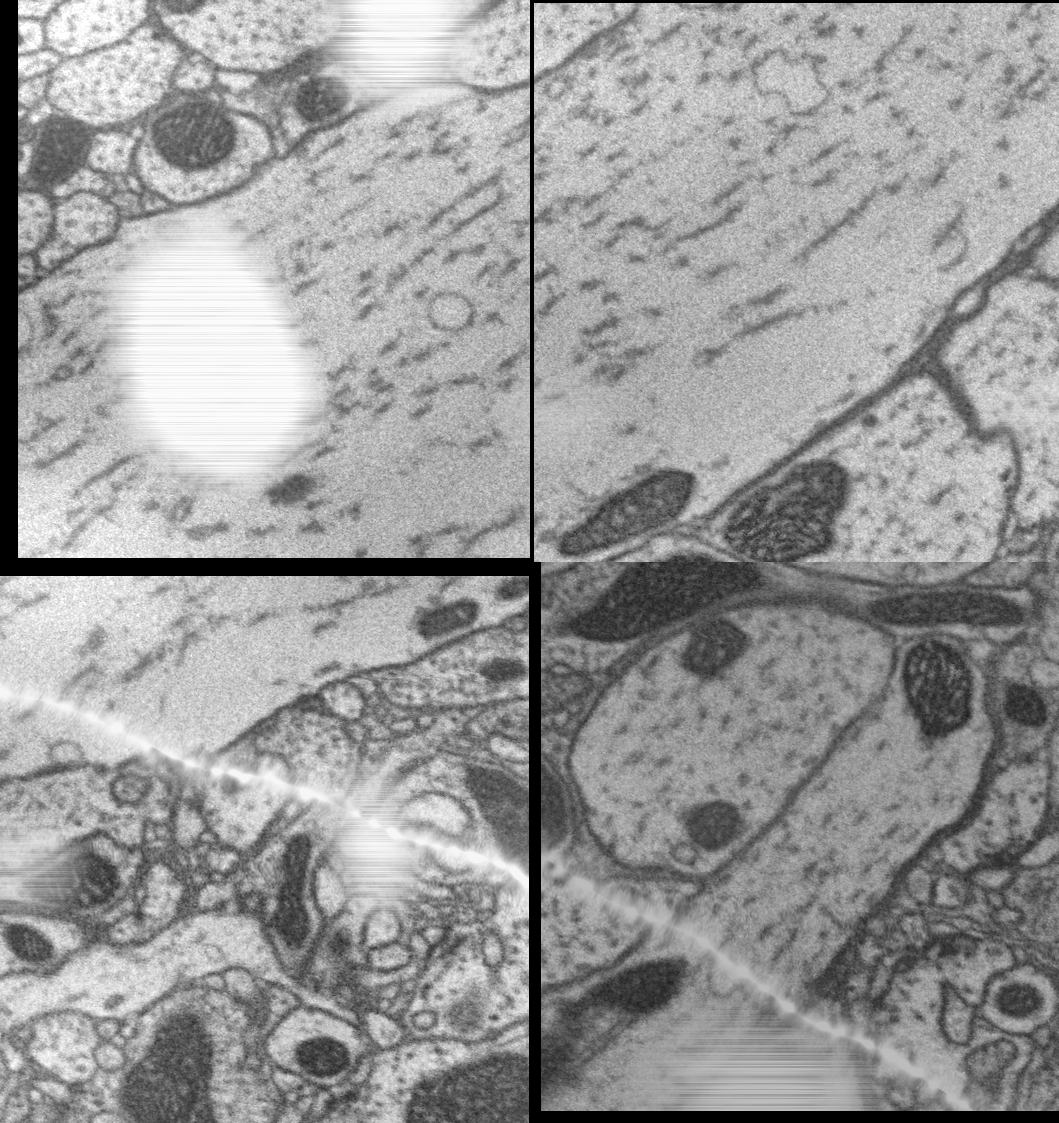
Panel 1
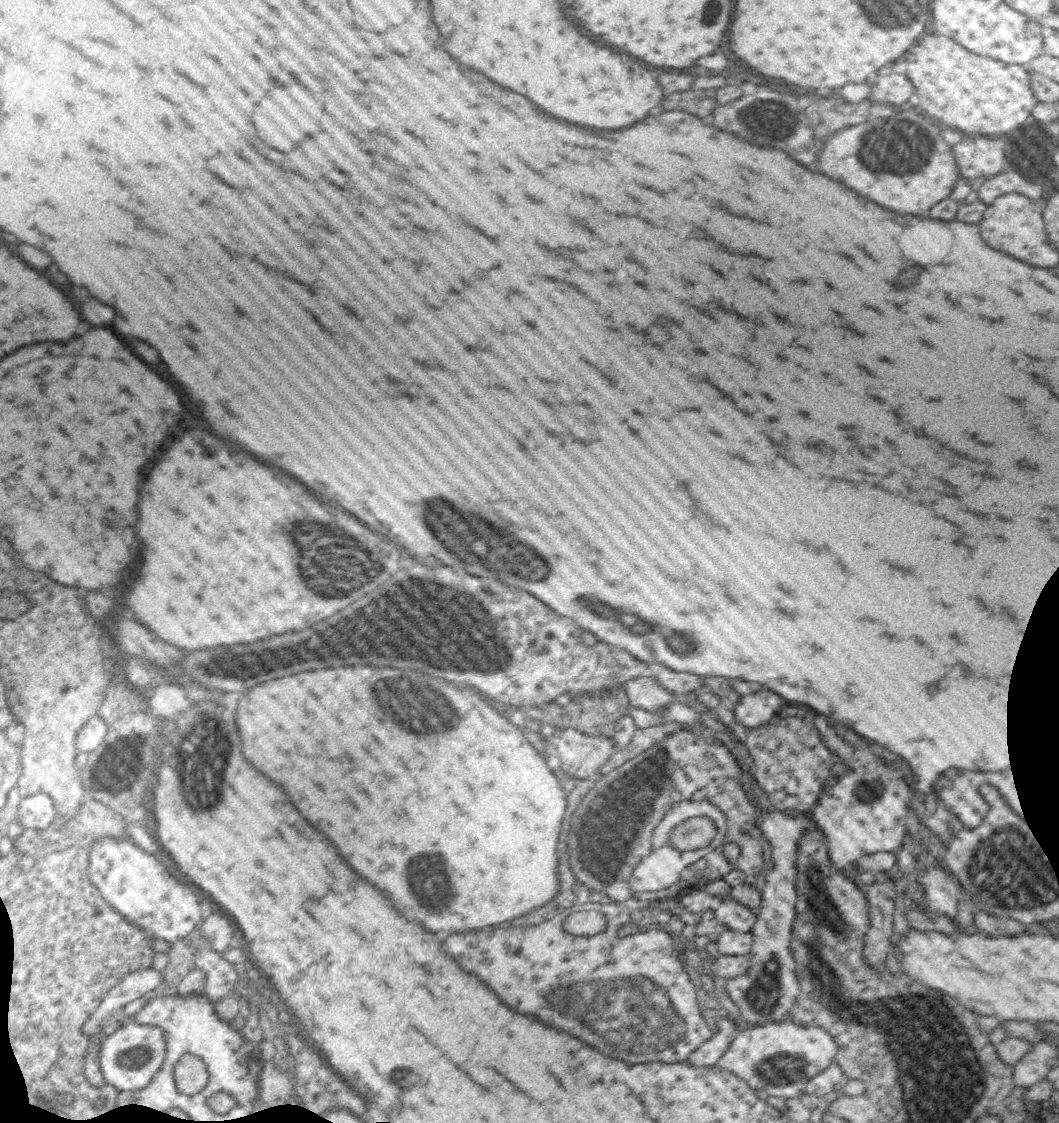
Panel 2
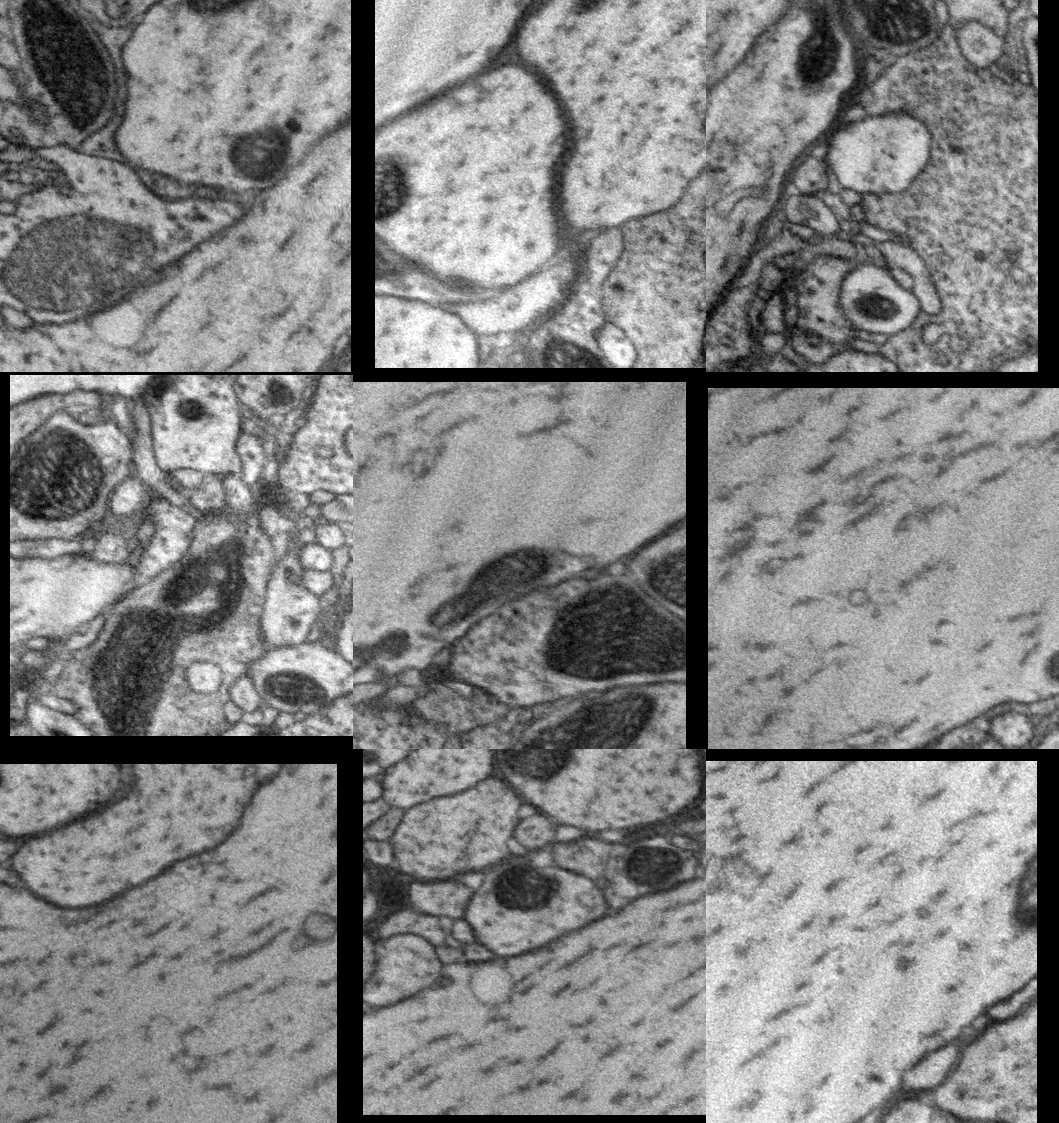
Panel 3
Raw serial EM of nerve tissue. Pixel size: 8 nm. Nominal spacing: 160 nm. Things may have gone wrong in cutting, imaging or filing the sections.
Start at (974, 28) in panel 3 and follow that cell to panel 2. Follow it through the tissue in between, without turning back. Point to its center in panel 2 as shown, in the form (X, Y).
(34, 813)

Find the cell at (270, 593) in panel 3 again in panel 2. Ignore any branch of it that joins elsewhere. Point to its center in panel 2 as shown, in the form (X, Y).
(764, 995)

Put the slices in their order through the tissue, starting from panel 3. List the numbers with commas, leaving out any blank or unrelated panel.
3, 2, 1

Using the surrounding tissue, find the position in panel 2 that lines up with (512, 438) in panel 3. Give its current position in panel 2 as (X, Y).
(526, 431)

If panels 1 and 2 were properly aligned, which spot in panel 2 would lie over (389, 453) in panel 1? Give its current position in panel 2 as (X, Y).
(720, 471)

